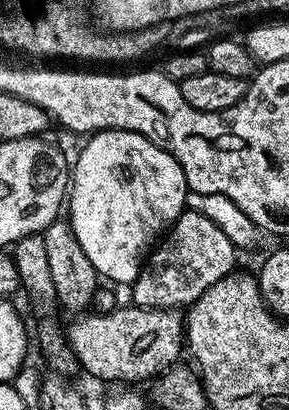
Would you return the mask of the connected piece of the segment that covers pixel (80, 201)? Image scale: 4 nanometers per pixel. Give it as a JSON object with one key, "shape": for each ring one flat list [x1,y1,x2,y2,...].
{"shape":[[104,130,93,133,87,140,90,141,78,152,78,161,72,164,72,179,68,185,68,222,76,234,76,242,80,242,84,254,88,254,88,262,96,266,99,277,114,286,129,286,140,274,144,257,186,208,188,189,184,170,180,170,180,162,176,162,172,154,135,132]]}

